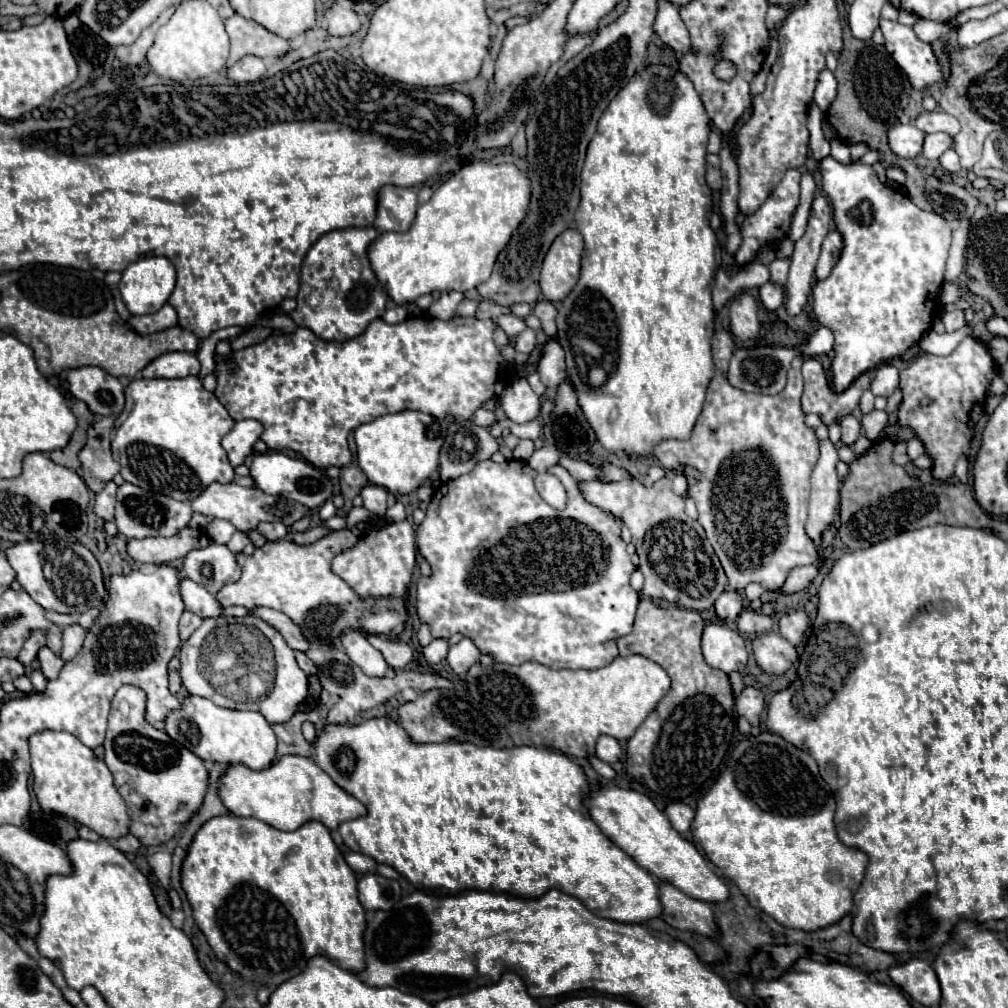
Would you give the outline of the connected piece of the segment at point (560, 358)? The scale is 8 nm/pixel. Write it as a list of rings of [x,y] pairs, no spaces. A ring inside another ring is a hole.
[[[550,339],[544,349],[538,363],[540,379],[546,387],[558,387],[566,379],[566,365],[564,365],[564,351],[558,345],[556,339]]]

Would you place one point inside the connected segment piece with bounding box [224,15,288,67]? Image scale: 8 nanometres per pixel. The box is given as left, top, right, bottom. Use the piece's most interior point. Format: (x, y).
(247, 37)

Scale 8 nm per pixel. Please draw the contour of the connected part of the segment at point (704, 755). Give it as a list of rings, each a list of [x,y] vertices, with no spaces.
[[[644,597],[638,605],[632,633],[618,639],[620,655],[640,653],[656,661],[672,679],[670,691],[626,745],[630,775],[670,801],[682,801],[710,781],[736,729],[734,693],[728,675],[706,665],[700,651],[702,629],[704,619],[698,611],[680,605],[662,609]]]

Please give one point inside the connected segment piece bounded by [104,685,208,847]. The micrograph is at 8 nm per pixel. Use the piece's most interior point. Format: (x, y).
(163, 784)

